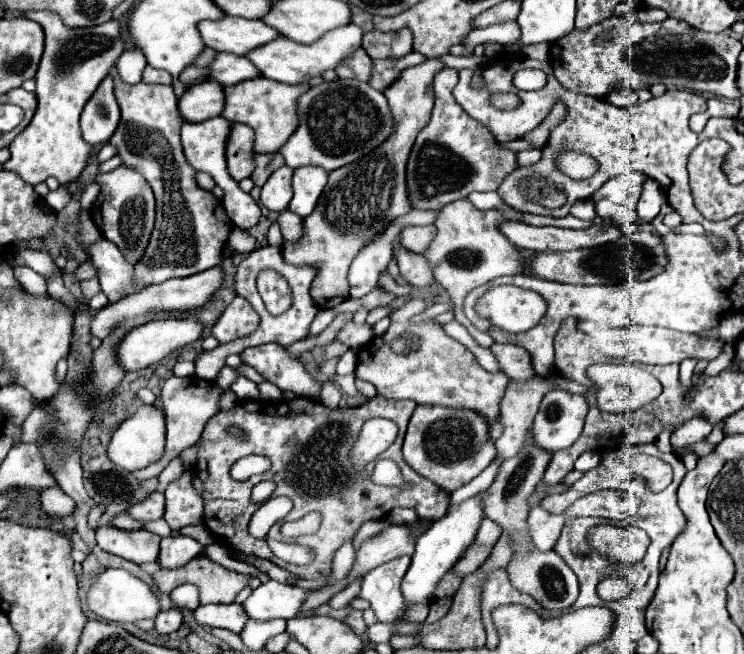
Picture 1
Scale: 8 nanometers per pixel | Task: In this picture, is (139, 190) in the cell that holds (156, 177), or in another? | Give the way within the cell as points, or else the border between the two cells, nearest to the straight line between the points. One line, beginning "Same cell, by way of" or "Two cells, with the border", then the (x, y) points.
Two cells, with the border (122, 164), (129, 167), (129, 169), (134, 169), (145, 177), (156, 199), (156, 219), (148, 244)

